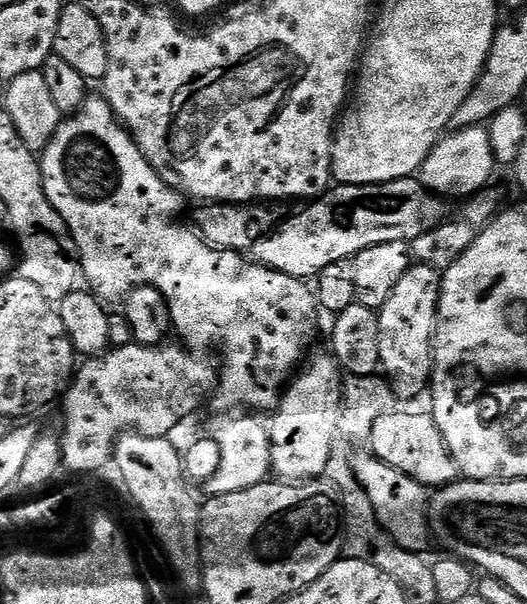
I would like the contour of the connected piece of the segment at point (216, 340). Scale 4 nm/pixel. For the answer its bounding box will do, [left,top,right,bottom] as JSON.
[40,95,320,415]

